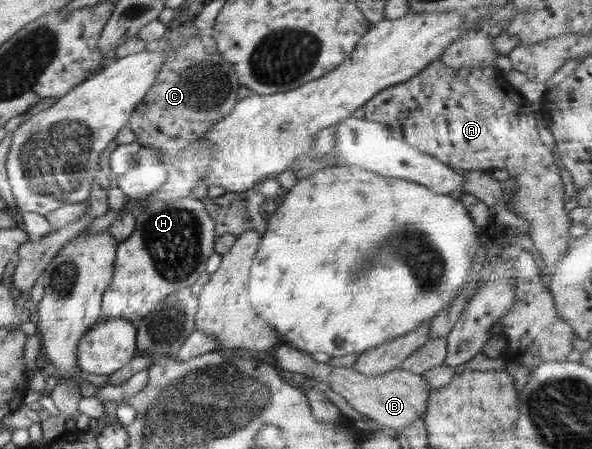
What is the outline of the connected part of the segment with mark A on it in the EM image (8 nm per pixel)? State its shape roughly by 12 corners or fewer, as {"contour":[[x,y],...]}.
{"contour":[[438,59],[362,107],[452,169],[507,170],[551,273],[569,206],[530,103]]}

